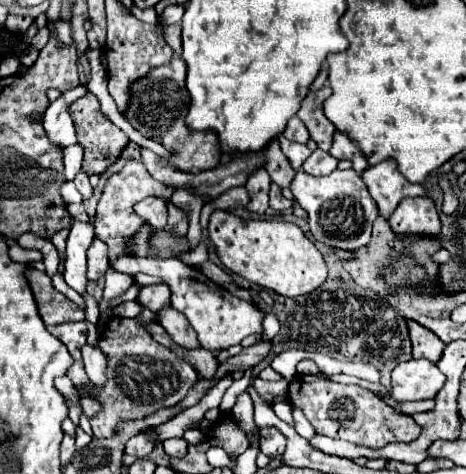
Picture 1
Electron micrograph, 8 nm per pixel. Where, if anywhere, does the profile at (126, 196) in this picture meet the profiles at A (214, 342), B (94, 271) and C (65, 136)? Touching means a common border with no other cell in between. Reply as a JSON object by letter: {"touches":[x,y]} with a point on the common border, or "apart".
{"A":{"touches":[120,257]},"B":{"touches":[107,247]},"C":"apart"}

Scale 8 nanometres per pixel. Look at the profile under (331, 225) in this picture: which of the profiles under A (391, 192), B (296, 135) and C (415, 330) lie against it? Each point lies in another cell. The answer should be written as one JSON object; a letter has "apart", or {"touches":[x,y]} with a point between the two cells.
{"A":{"touches":[369,194]},"B":"apart","C":"apart"}

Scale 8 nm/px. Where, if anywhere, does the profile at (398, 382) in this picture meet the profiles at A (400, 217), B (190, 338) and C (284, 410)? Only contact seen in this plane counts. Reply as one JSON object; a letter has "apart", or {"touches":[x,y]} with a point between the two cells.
{"A":"apart","B":"apart","C":"apart"}

